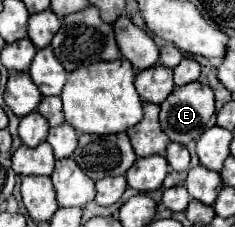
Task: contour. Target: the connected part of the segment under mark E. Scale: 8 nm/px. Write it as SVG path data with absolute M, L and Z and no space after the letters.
M200 82L178 86L160 108L160 124L168 138L186 146L190 140L198 140L206 130L214 114L214 92Z

